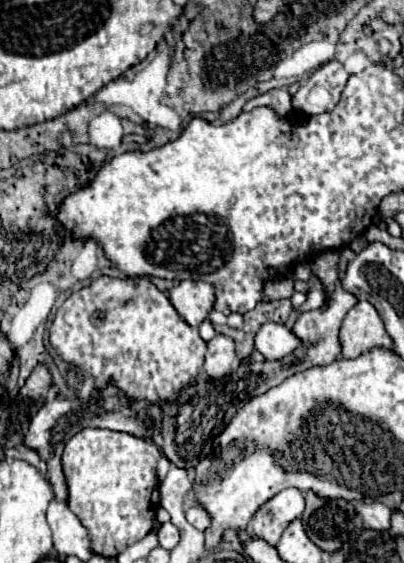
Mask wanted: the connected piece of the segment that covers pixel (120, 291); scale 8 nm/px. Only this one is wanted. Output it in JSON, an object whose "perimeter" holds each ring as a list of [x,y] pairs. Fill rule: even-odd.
{"perimeter":[[[99,277],[89,287],[75,291],[57,311],[51,327],[49,327],[49,341],[57,349],[63,361],[77,369],[83,377],[93,375],[97,387],[105,387],[109,379],[115,381],[119,389],[123,389],[133,399],[149,399],[151,403],[159,401],[173,401],[181,387],[195,383],[203,369],[205,347],[207,343],[199,337],[199,331],[187,325],[171,301],[163,291],[159,291],[151,281],[145,277],[133,279],[111,279]]]}

